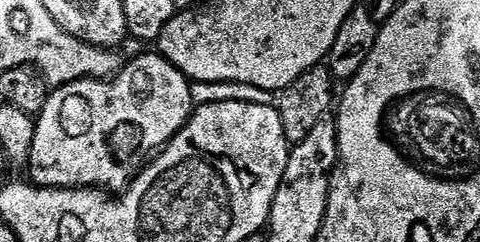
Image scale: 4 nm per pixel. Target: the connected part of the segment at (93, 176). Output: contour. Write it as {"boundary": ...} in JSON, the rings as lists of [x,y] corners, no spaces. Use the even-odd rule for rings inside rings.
{"boundary":[[[153,53],[142,54],[131,62],[129,59],[117,74],[105,80],[70,82],[49,91],[36,118],[34,143],[28,163],[29,177],[37,185],[51,188],[121,187],[127,179],[137,175],[144,160],[161,151],[175,134],[182,131],[196,106],[190,95],[191,83],[161,53]]]}

